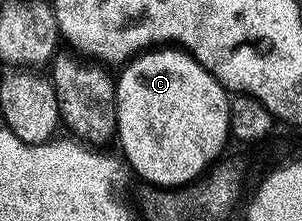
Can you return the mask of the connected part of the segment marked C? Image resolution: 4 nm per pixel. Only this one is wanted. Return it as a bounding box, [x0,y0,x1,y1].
[115,45,230,189]

